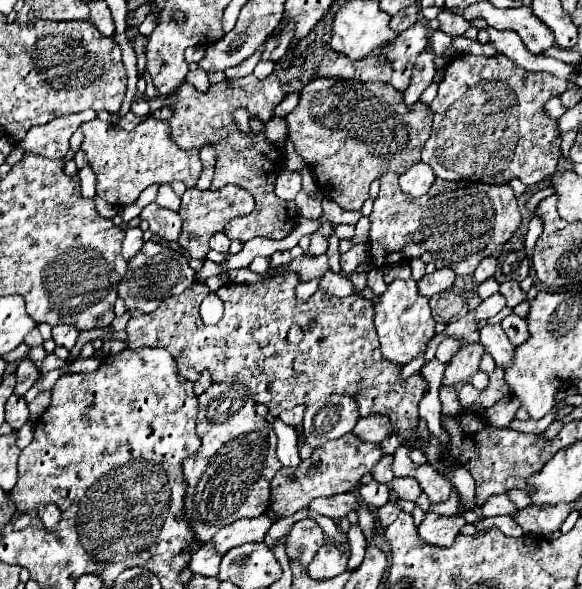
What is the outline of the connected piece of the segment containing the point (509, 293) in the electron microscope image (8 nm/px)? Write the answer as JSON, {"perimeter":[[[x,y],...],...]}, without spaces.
{"perimeter":[[[508,280],[508,282],[500,284],[500,290],[498,290],[498,292],[506,298],[506,306],[508,306],[508,308],[514,308],[514,306],[518,306],[522,300],[526,300],[526,296],[524,296],[522,290],[520,290],[520,284],[514,282],[514,280]]]}

